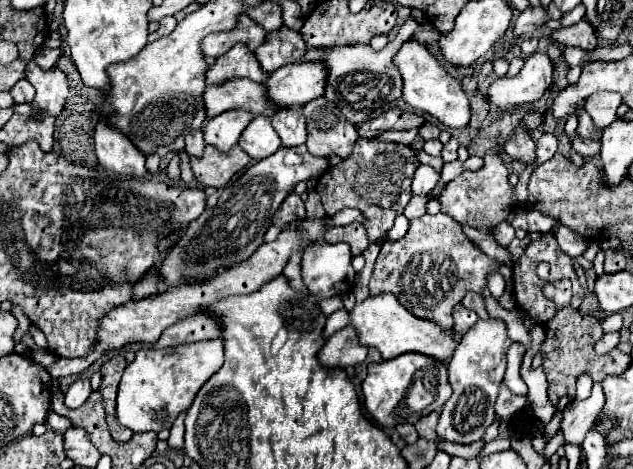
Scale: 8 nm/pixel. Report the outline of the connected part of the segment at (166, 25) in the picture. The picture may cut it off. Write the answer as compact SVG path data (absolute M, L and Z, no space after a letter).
M166 16L166 18L162 18L162 20L160 20L160 28L148 36L148 41L151 43L159 37L164 36L164 34L170 34L170 32L176 28L176 24L178 24L178 22L176 22L174 16Z

